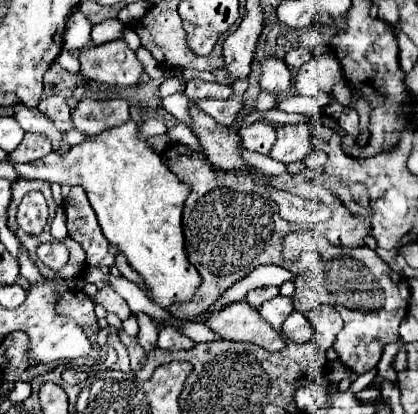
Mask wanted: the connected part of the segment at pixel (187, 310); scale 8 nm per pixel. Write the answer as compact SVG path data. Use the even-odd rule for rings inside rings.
M173 142L163 152L163 162L173 174L177 174L179 180L185 180L193 188L183 208L183 232L189 260L203 278L195 298L189 304L173 304L169 308L171 315L183 320L205 312L217 300L217 296L221 296L231 284L247 276L247 272L259 264L285 266L293 274L307 270L281 258L283 236L297 230L299 226L291 226L289 222L281 220L277 214L277 204L269 198L269 184L263 184L243 170L221 172L211 168L201 152L195 152L179 142Z

